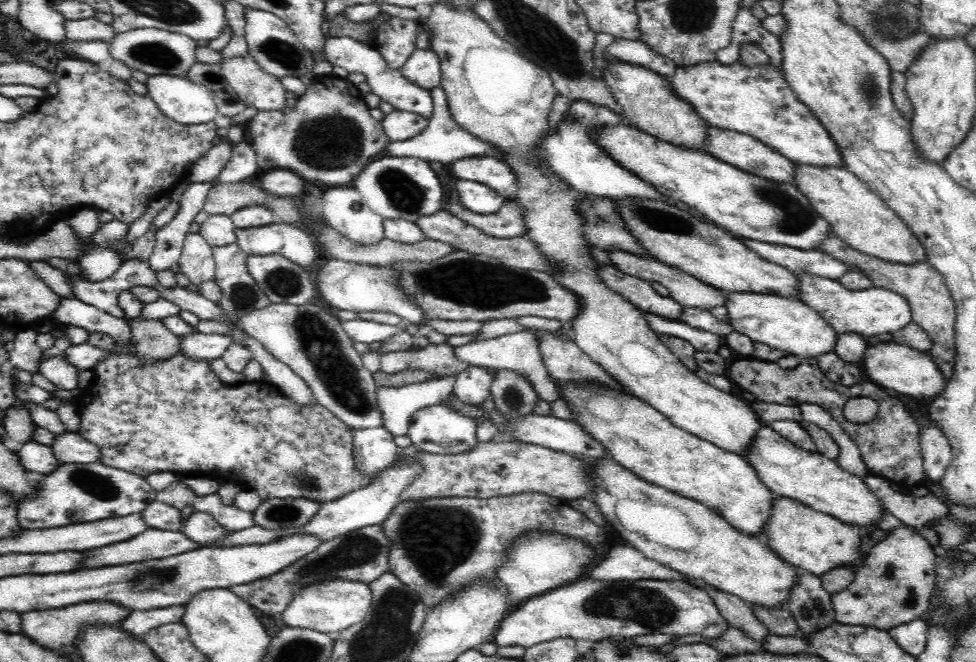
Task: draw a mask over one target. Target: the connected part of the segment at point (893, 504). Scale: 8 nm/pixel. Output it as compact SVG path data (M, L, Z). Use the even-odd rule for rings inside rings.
M873 474L865 476L863 480L898 520L902 520L907 527L912 527L932 547L939 545L938 535L933 529L926 527L926 522L948 514L947 506L940 498L932 493L924 497L912 496L891 485L886 478Z

